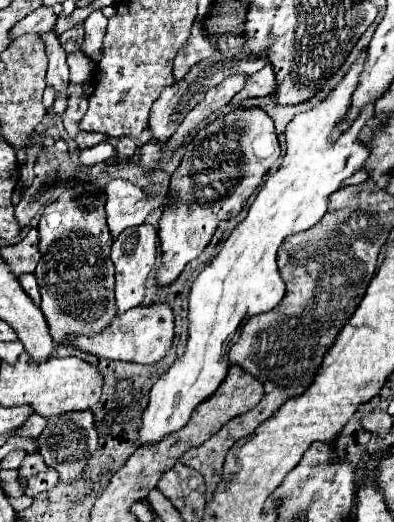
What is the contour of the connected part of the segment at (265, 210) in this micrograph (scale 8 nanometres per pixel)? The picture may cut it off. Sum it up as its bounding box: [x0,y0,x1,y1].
[140,50,376,444]

